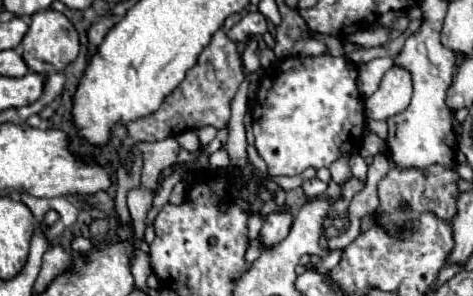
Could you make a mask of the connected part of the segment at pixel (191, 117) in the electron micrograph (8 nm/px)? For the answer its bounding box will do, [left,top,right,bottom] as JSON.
[118,32,245,165]

